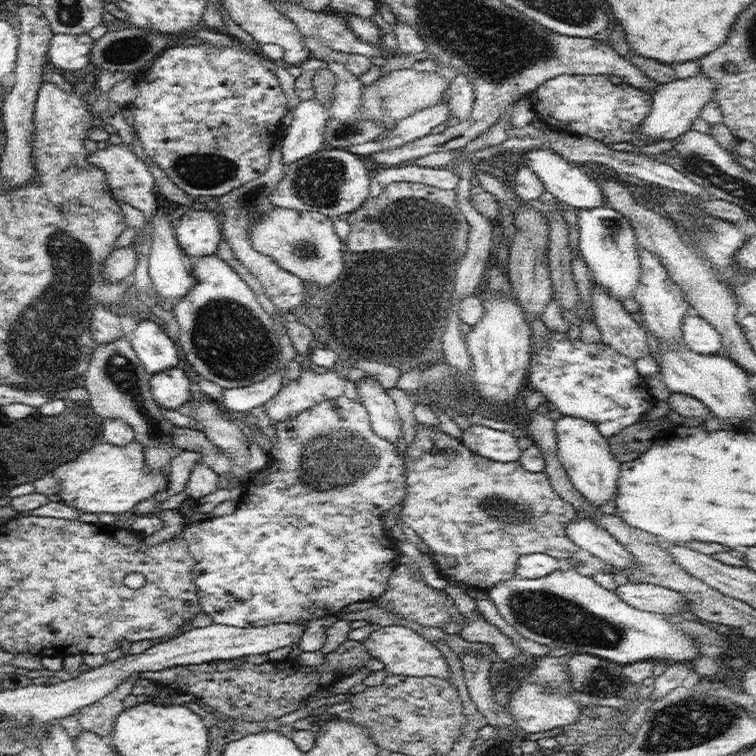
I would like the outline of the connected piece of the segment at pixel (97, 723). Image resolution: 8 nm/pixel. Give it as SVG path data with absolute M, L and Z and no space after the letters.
M141 673L127 676L110 696L94 702L91 706L79 710L80 732L94 732L100 737L113 733L116 718L125 711L124 699L132 691L132 684L139 678Z

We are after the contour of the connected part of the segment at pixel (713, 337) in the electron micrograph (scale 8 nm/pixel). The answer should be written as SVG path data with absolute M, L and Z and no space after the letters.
M700 315L685 316L682 323L682 343L700 355L716 355L723 347L720 333Z

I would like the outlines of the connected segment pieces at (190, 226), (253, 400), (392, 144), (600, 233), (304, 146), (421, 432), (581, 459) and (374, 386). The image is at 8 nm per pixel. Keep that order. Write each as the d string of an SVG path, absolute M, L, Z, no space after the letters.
M190 209L180 219L180 226L174 230L178 246L192 259L210 256L217 252L222 241L221 225L217 213L210 210Z
M284 364L263 381L249 387L225 389L220 407L227 413L237 413L248 412L252 408L266 404L283 387Z
M445 98L441 104L419 110L412 116L399 120L396 126L382 140L349 146L346 150L359 156L368 157L369 154L374 154L381 150L400 148L412 139L428 136L433 126L446 125L446 122L450 119L450 112L451 108L447 98Z
M602 205L598 208L579 210L578 226L580 227L578 246L591 280L604 290L608 290L620 303L629 297L633 298L636 286L640 282L638 248L641 246L636 240L630 220L608 205Z
M308 99L300 101L292 111L292 122L281 136L281 151L285 166L326 147L328 107L319 100Z
M416 423L416 434L405 450L407 492L398 517L429 547L430 555L446 580L464 583L487 592L496 583L517 576L518 559L523 554L546 553L560 559L573 557L579 550L567 535L567 524L578 512L554 492L545 471L528 472L521 462L499 463L472 452L461 439Z
M556 415L555 431L557 438L557 457L565 468L570 482L578 492L584 495L584 500L592 506L602 506L617 496L621 462L613 456L607 438L600 434L598 427L583 418Z
M366 375L356 380L356 386L358 396L368 411L372 430L395 443L403 435L402 421L395 402L381 385L381 379Z

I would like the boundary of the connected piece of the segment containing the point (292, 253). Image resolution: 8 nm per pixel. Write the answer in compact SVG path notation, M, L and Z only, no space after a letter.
M276 207L254 221L248 234L256 252L270 256L284 270L292 272L303 282L310 280L318 282L320 286L330 286L344 270L342 253L345 247L334 230L334 219L318 212Z

